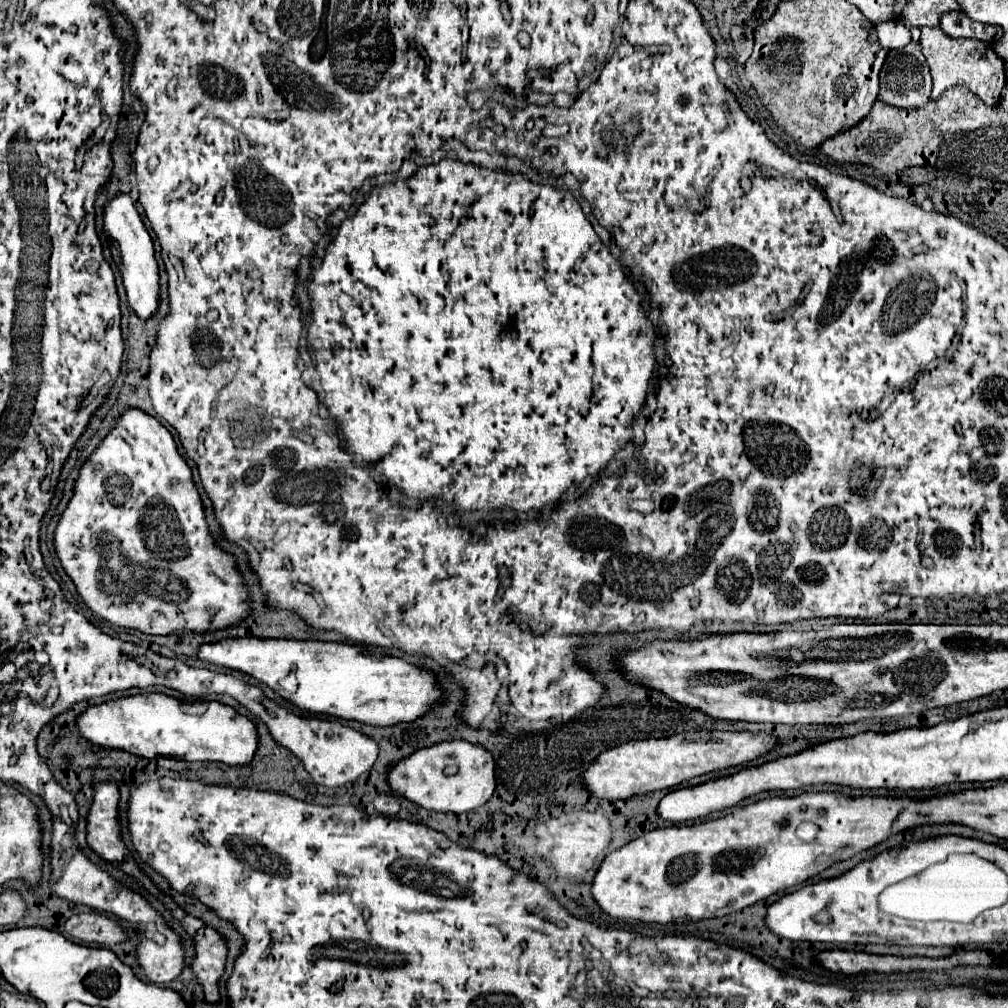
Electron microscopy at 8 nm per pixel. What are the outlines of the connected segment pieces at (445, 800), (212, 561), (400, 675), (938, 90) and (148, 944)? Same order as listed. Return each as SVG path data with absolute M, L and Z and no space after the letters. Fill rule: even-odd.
M464 740L440 742L430 748L422 748L388 768L388 786L394 794L408 798L416 806L434 812L470 812L486 804L494 794L494 758L482 746L474 746Z
M126 408L118 418L116 418L116 426L106 434L106 438L102 438L102 442L98 444L98 448L92 452L92 456L82 464L80 472L78 472L78 480L74 486L74 494L66 504L66 512L62 512L56 532L54 532L54 548L56 554L62 562L62 568L66 570L66 574L72 578L72 582L76 584L78 594L82 596L82 600L102 618L106 618L108 622L122 626L122 628L134 628L146 634L170 634L176 630L190 630L190 632L212 632L218 628L226 628L232 626L236 622L240 622L242 618L246 618L250 614L250 606L248 606L248 592L244 588L242 576L236 572L236 564L234 558L224 554L214 540L208 536L208 526L204 520L204 508L200 502L200 496L196 492L196 486L192 482L192 470L190 466L184 462L184 458L178 454L176 444L172 434L150 414L138 410L138 408ZM112 498L128 498L124 504L112 504Z
M244 636L244 638L222 638L218 642L206 642L198 648L198 658L204 662L212 662L218 666L226 666L238 672L244 672L248 676L254 676L258 682L266 684L276 692L278 680L286 678L290 668L296 664L298 668L298 690L292 696L286 696L288 702L294 706L312 712L312 714L330 714L346 720L358 720L372 726L390 726L398 722L412 722L420 716L424 716L430 710L430 704L434 704L440 698L440 690L436 686L436 680L430 672L418 670L416 666L408 664L402 658L396 656L384 656L382 652L372 652L372 656L364 654L360 648L350 644L338 644L338 642L310 642L310 640L276 640L276 638L256 638L256 636Z
M922 28L920 46L934 80L932 100L938 100L938 96L942 96L942 92L946 92L948 88L962 84L990 108L998 106L1000 90L1006 84L1006 74L1004 74L1004 60L994 52L990 42L980 42L974 38L950 38L938 28Z
M140 938L140 948L136 948L138 968L146 974L152 984L166 984L180 976L184 966L184 950L178 946L158 946L148 938Z

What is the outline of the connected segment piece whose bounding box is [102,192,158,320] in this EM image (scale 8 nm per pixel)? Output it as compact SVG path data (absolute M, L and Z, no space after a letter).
M118 192L114 198L106 202L102 218L104 218L104 234L106 240L110 242L112 260L116 262L124 280L128 304L142 320L150 318L156 312L156 304L158 304L158 264L154 258L152 238L144 228L144 222L136 212L130 196L124 192Z

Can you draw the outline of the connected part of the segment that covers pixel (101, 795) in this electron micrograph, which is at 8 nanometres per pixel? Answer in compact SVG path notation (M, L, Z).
M114 782L94 784L94 800L86 818L86 842L92 852L108 862L122 862L128 854L120 840L118 786Z

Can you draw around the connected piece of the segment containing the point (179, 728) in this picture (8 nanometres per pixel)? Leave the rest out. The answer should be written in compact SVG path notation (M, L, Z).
M136 694L88 706L78 718L80 736L102 748L118 748L136 756L168 756L178 760L214 760L248 764L256 752L254 722L220 702L176 700L166 694Z

